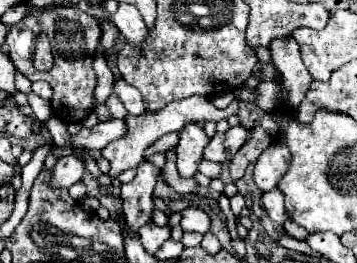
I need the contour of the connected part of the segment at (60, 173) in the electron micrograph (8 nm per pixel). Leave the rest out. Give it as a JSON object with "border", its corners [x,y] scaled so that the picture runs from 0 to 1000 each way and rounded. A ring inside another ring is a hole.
{"border":[[[188,589],[171,597],[160,612],[160,627],[148,635],[148,673],[143,673],[143,711],[148,719],[188,719],[204,696],[227,688],[238,658],[238,627],[227,620],[227,605],[216,589]]]}

